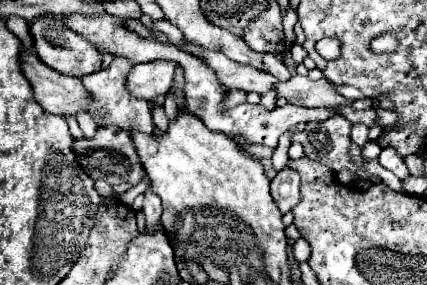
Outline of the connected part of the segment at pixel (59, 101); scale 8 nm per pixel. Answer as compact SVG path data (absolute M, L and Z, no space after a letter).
M34 50L22 52L22 68L32 82L36 100L46 112L58 116L78 116L80 112L90 114L94 98L84 88L80 78L60 74L46 66Z

